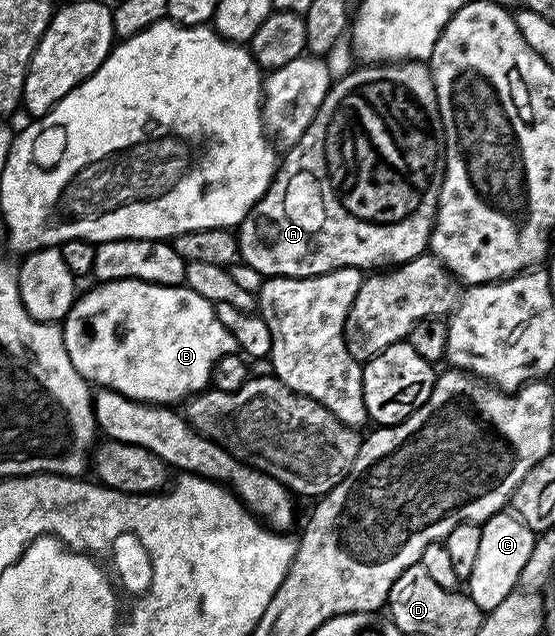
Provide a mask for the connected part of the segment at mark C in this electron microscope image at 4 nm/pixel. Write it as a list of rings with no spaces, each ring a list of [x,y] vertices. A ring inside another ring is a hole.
[[[513,513],[492,515],[481,526],[480,532],[482,542],[474,564],[474,573],[470,573],[466,580],[466,594],[472,598],[474,605],[487,613],[502,605],[502,601],[506,601],[506,597],[510,597],[510,593],[517,590],[522,568],[526,561],[530,561],[530,552],[534,550],[537,532],[532,531]]]

